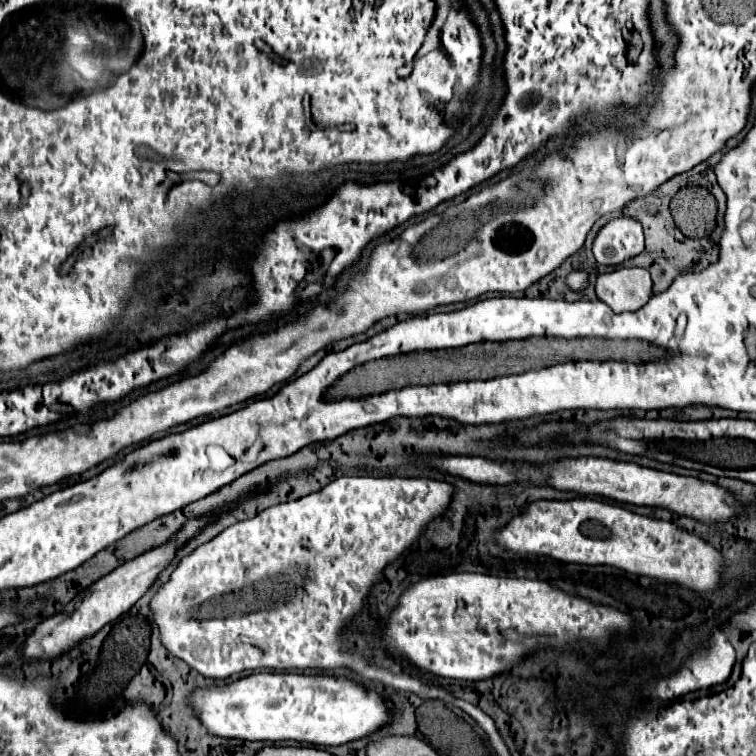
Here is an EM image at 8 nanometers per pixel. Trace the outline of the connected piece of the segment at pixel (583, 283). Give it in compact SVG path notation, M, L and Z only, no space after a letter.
M575 271L567 277L567 285L573 289L573 291L583 291L587 287L587 273L581 273L581 271Z

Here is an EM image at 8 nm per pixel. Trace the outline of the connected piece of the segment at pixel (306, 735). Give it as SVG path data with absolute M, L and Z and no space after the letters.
M253 673L225 687L197 689L191 697L195 709L201 711L201 721L211 735L237 737L247 741L299 741L311 745L345 745L349 741L375 735L391 721L385 699L347 677L307 675L307 673Z

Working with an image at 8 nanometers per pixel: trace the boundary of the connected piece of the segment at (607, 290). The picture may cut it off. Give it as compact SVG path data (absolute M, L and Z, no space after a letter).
M619 267L597 277L595 293L615 313L637 311L653 295L651 277L641 267Z

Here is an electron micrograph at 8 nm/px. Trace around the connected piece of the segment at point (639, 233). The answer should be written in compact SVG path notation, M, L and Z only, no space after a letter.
M633 217L609 221L593 239L593 255L601 265L619 265L645 249L643 227Z

